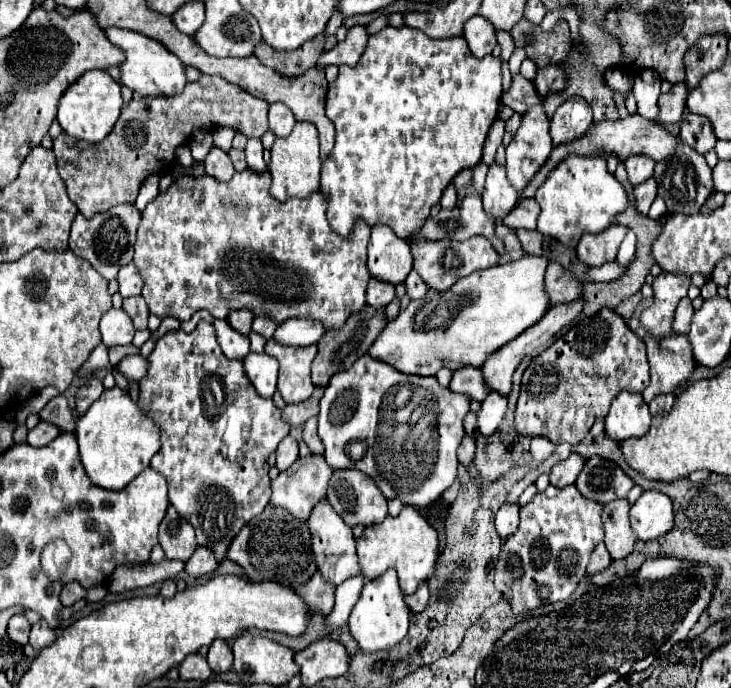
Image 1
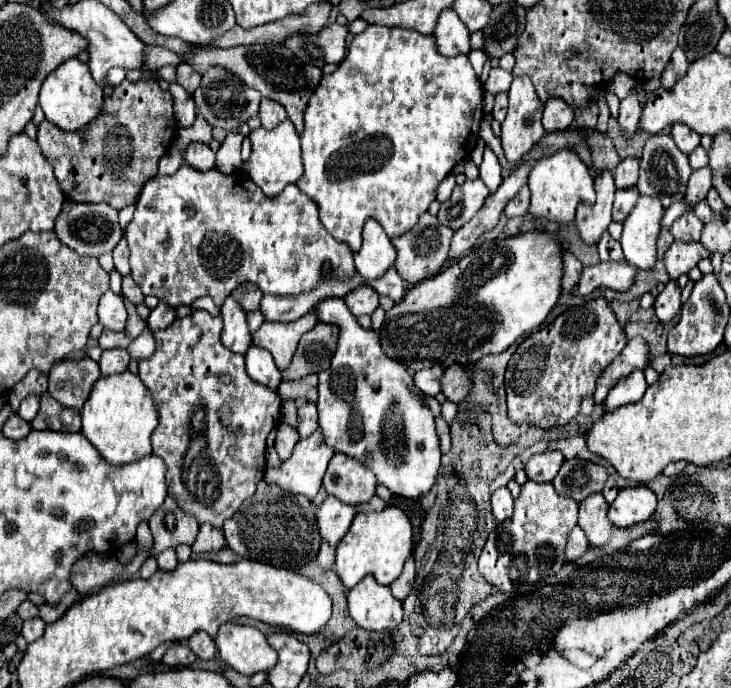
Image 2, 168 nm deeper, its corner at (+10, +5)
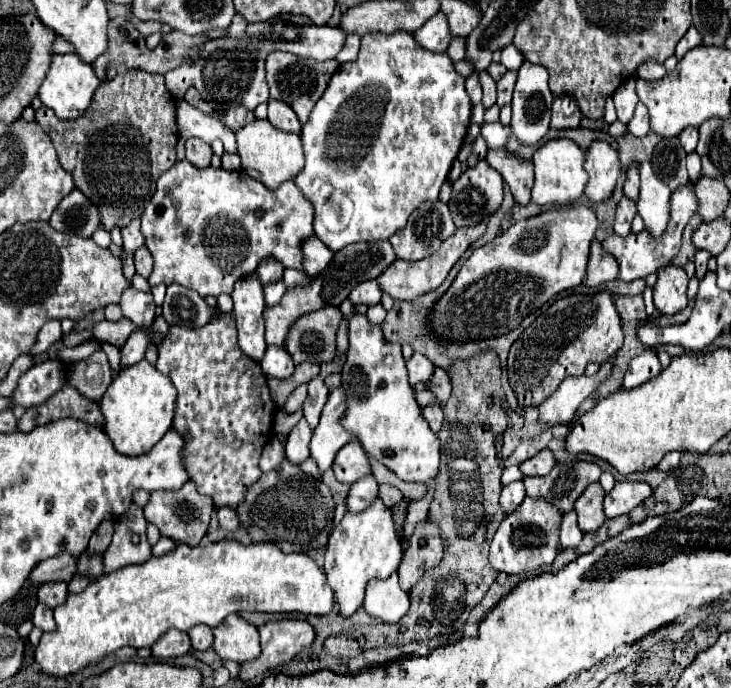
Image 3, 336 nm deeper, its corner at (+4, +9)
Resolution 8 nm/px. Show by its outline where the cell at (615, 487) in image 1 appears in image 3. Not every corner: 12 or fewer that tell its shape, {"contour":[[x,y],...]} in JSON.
{"contour":[[558,463],[546,477],[524,477],[528,497],[568,513],[602,469]]}

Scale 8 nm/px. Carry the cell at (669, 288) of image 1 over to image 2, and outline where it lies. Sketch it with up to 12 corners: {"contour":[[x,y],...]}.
{"contour":[[674,241],[664,255],[672,281],[710,253],[700,243]]}

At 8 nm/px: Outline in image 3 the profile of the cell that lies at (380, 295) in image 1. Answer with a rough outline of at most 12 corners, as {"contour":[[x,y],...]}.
{"contour":[[362,281],[350,293],[350,301],[378,305],[382,291],[376,281]]}

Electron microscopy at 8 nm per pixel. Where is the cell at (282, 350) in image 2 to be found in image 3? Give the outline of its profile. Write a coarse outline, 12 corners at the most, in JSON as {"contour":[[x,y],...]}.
{"contour":[[388,239],[346,245],[304,287],[264,309],[266,343],[394,263]]}

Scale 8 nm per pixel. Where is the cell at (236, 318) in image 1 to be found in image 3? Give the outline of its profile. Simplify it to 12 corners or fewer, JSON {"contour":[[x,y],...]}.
{"contour":[[274,257],[258,265],[258,277],[264,285],[282,279],[284,265]]}

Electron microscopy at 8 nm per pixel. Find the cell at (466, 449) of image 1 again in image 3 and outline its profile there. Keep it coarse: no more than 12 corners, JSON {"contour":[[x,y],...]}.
{"contour":[[438,403],[422,407],[430,429],[438,433],[444,421]]}

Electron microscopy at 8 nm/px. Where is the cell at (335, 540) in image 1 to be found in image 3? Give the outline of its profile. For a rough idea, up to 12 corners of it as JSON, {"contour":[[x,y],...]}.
{"contour":[[374,475],[356,481],[346,497],[348,511],[362,511],[378,499]]}

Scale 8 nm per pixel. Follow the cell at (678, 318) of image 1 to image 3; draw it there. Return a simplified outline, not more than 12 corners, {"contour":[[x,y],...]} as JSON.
{"contour":[[684,267],[658,269],[654,305],[664,315],[688,305]]}

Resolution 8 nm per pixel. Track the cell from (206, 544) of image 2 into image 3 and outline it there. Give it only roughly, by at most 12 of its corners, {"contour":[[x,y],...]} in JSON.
{"contour":[[218,509],[222,529],[234,531],[238,527],[236,509]]}

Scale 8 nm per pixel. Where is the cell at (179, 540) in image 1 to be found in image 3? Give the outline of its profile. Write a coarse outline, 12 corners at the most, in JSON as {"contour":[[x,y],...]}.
{"contour":[[188,481],[152,493],[148,523],[164,537],[200,545],[214,501]]}

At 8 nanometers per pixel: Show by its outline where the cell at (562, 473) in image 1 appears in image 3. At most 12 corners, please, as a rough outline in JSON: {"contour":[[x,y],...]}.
{"contour":[[542,449],[518,469],[524,477],[548,475],[556,465],[550,449]]}

